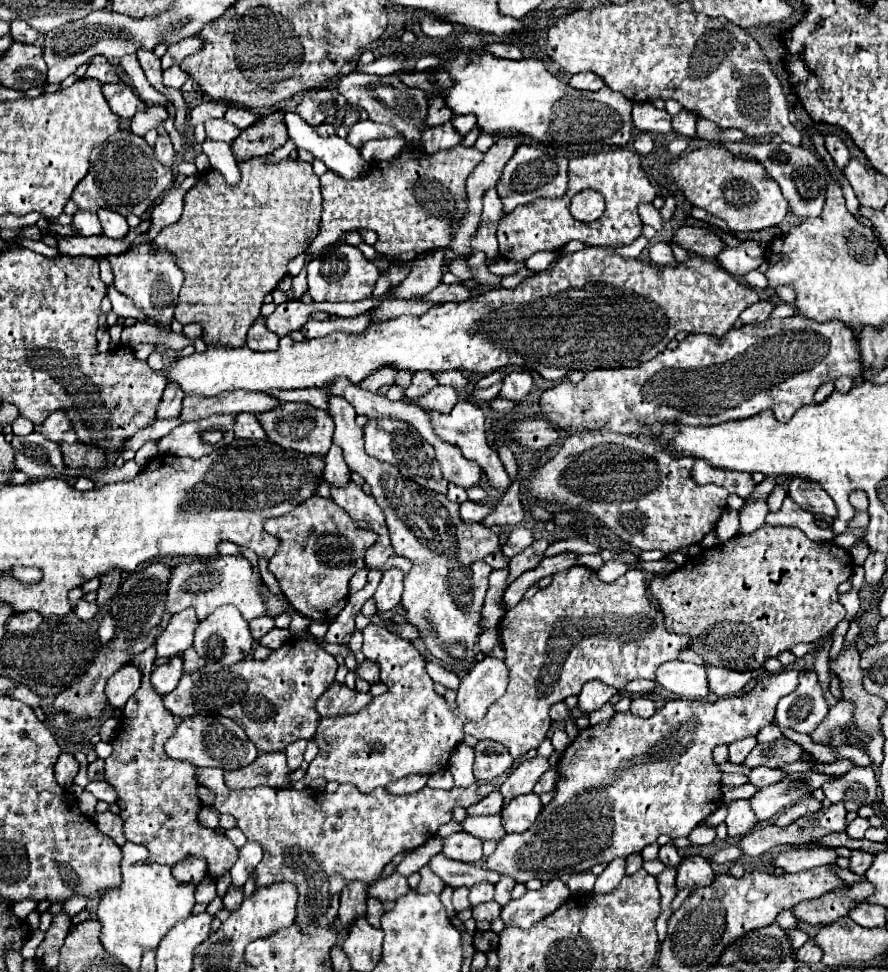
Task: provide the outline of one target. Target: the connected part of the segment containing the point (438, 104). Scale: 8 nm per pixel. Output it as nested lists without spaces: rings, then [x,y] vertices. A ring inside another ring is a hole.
[[[442,98],[430,100],[426,124],[428,124],[428,126],[440,126],[440,124],[446,124],[446,122],[450,122],[450,120],[452,120],[452,110],[446,108],[444,100],[442,100]]]

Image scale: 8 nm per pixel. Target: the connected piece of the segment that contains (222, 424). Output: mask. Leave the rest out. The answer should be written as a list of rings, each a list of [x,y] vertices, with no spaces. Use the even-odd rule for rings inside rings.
[[[212,416],[198,422],[180,424],[180,428],[174,428],[168,436],[156,442],[158,452],[198,460],[216,448],[230,444],[234,440],[232,426],[234,416]]]

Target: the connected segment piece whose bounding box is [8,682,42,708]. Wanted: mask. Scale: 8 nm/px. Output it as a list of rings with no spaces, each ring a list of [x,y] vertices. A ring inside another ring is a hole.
[[[16,682],[16,688],[14,688],[8,696],[16,698],[16,700],[20,700],[20,702],[32,706],[32,708],[42,708],[42,698],[36,696],[36,694],[34,694],[28,686],[24,686],[24,684],[18,684],[18,682]]]

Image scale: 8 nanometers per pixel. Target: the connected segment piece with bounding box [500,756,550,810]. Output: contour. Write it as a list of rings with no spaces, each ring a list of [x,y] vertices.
[[[534,756],[530,760],[524,760],[522,764],[518,764],[518,768],[508,776],[508,780],[500,786],[500,794],[504,796],[504,806],[502,810],[508,806],[510,800],[514,800],[520,794],[530,794],[532,788],[536,786],[538,778],[548,770],[548,760],[542,756]]]

